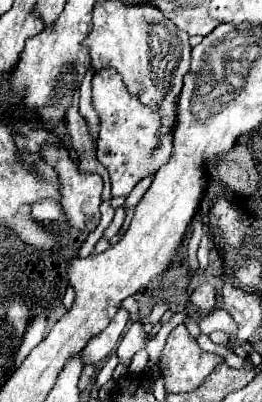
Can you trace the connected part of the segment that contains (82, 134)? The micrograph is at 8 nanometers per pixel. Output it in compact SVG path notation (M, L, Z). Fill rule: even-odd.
M79 91L73 93L73 101L67 109L67 129L69 129L69 137L71 137L71 149L77 153L79 161L79 169L81 171L91 171L91 173L103 173L105 177L105 169L97 163L95 159L95 145L87 127L87 121L81 117L79 113Z

